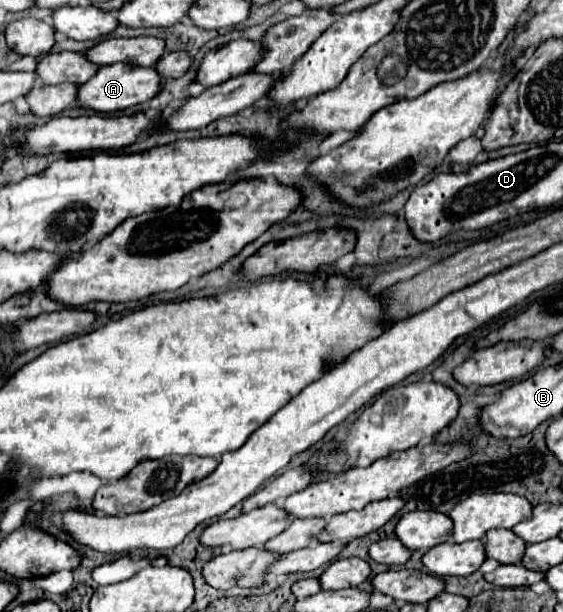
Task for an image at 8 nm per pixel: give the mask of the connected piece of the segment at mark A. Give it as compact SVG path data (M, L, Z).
M110 64L106 68L98 68L98 72L86 84L78 84L76 106L100 114L112 114L112 112L126 110L134 104L148 102L158 94L158 90L160 90L160 76L154 68L142 68L132 64Z

